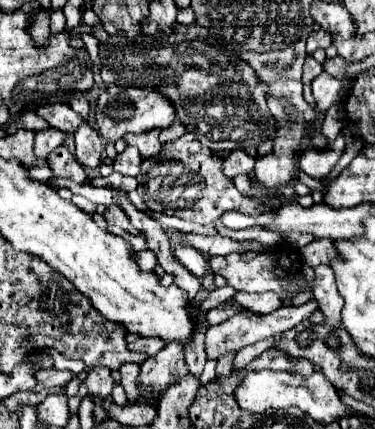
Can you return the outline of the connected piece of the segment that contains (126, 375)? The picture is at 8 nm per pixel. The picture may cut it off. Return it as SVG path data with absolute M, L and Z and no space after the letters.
M124 362L120 366L122 386L126 390L128 400L132 400L132 402L136 402L136 398L140 398L140 394L136 394L136 370L138 370L138 366L136 364L130 364L130 362Z

